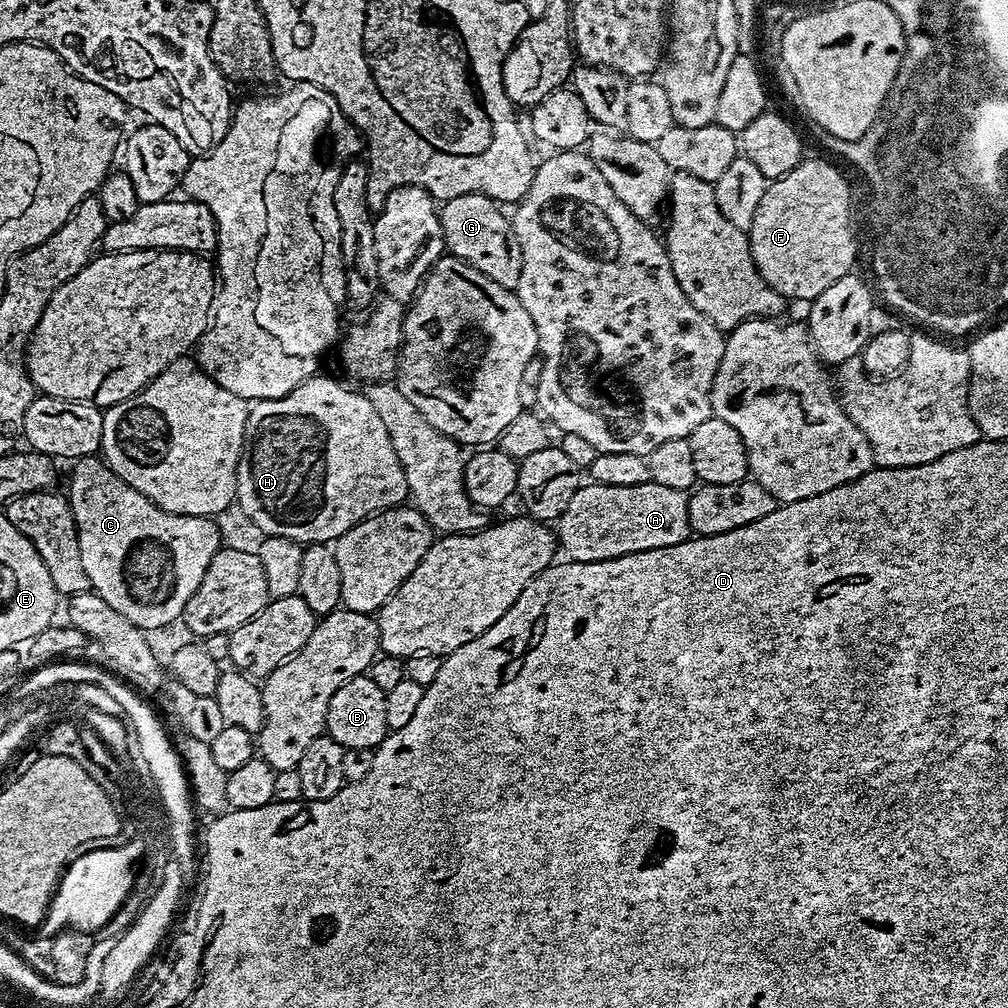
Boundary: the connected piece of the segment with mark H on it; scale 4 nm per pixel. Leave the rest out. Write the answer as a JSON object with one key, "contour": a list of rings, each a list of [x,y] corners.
{"contour":[[[317,374],[304,384],[299,384],[290,394],[273,400],[258,400],[249,407],[246,434],[244,435],[244,452],[240,455],[240,465],[236,467],[236,498],[247,517],[260,526],[265,536],[281,536],[296,540],[305,546],[309,544],[328,544],[335,542],[346,530],[355,524],[360,524],[370,516],[383,512],[386,508],[403,505],[409,499],[408,483],[404,477],[402,466],[396,457],[394,446],[391,445],[390,435],[382,424],[378,411],[369,402],[363,391],[355,392],[336,380],[331,380],[325,374]]]}

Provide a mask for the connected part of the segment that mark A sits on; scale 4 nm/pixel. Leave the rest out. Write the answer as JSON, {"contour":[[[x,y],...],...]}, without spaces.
{"contour":[[[588,482],[577,490],[574,498],[570,498],[570,506],[566,506],[554,531],[563,555],[565,552],[568,555],[565,557],[577,564],[617,560],[646,550],[658,550],[689,539],[688,498],[689,493],[685,490],[674,490],[670,486],[658,486],[651,482],[642,486],[606,486]]]}

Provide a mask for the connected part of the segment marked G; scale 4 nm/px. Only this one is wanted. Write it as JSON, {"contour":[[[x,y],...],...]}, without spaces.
{"contour":[[[480,192],[462,194],[458,198],[443,201],[439,209],[440,225],[444,231],[444,243],[451,255],[476,268],[486,278],[498,282],[503,288],[516,290],[523,268],[518,238],[512,228],[512,220],[499,212],[497,201]]]}

